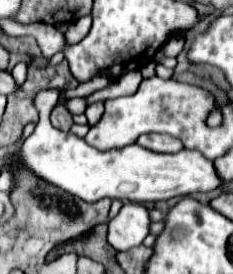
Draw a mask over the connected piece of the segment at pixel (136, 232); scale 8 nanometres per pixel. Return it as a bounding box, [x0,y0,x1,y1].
[108,204,150,250]

